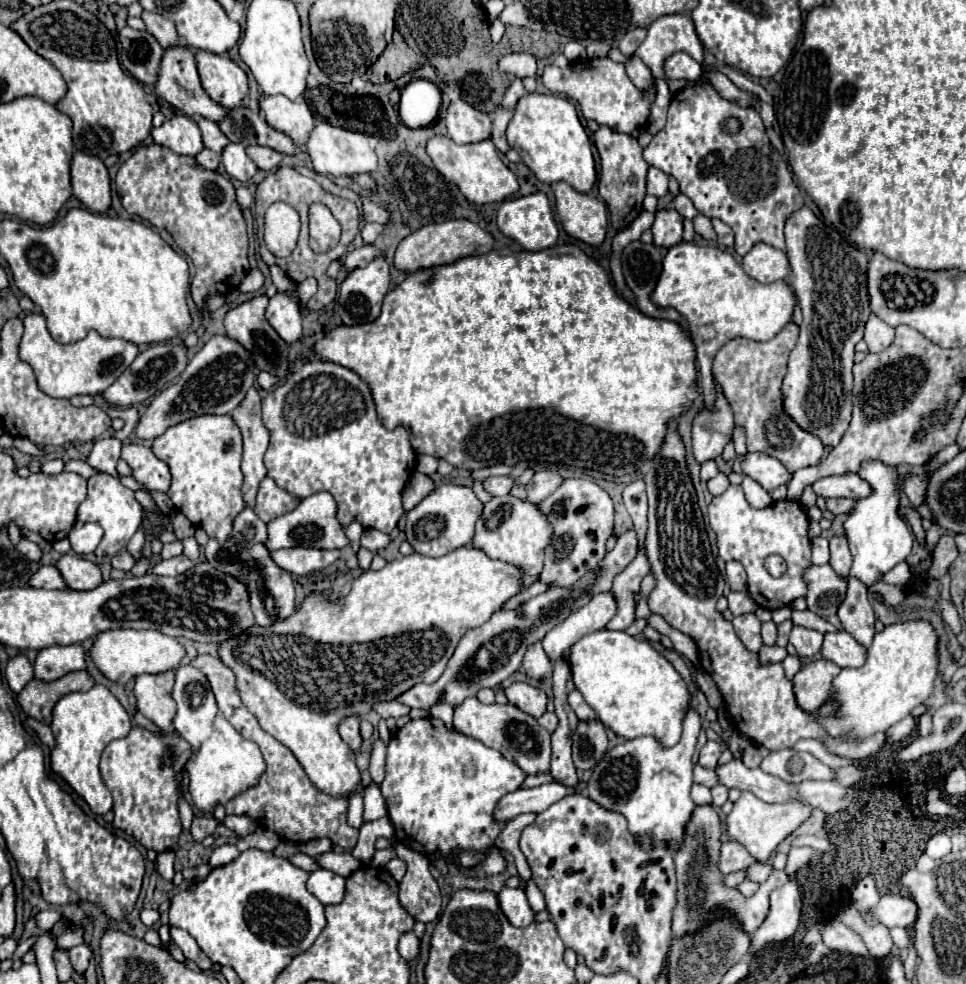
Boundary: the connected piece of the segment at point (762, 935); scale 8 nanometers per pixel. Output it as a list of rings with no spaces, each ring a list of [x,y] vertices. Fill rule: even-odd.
[[[788,880],[782,888],[774,890],[770,896],[770,914],[758,932],[752,934],[752,950],[762,950],[766,944],[782,942],[790,938],[802,914],[802,896],[794,880]]]

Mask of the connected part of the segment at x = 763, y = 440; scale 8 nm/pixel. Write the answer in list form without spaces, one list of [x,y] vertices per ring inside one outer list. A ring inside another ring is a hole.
[[[786,324],[780,334],[768,342],[756,342],[748,338],[734,338],[726,342],[714,356],[712,376],[720,384],[724,398],[728,400],[734,424],[746,432],[748,452],[764,452],[780,460],[790,472],[804,466],[816,466],[824,454],[822,442],[810,432],[796,426],[782,410],[780,384],[786,374],[788,354],[798,340],[798,326]]]

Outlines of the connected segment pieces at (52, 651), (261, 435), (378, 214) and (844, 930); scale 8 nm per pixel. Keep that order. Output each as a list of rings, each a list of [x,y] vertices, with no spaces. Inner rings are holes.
[[[76,644],[44,648],[34,660],[34,678],[42,682],[52,682],[68,672],[84,670],[84,658],[84,650]]]
[[[250,388],[246,398],[232,410],[230,416],[238,424],[244,438],[244,456],[242,456],[244,502],[246,506],[254,506],[258,484],[266,476],[264,454],[268,448],[268,430],[262,424],[258,390]]]
[[[360,196],[362,198],[362,218],[364,222],[378,222],[378,224],[390,224],[390,216],[384,208],[380,208],[378,204],[374,204],[370,198]]]
[[[830,922],[824,928],[822,942],[824,942],[824,946],[828,946],[832,950],[858,954],[858,956],[868,956],[868,950],[866,950],[862,938],[856,932],[852,932],[848,926],[840,924],[840,922]]]

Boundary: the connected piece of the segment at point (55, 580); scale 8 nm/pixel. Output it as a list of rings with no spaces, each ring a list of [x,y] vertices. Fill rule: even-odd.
[[[42,566],[30,578],[30,586],[34,586],[34,588],[46,588],[46,590],[68,590],[68,586],[64,584],[64,578],[60,576],[58,568],[54,568],[54,566]]]

